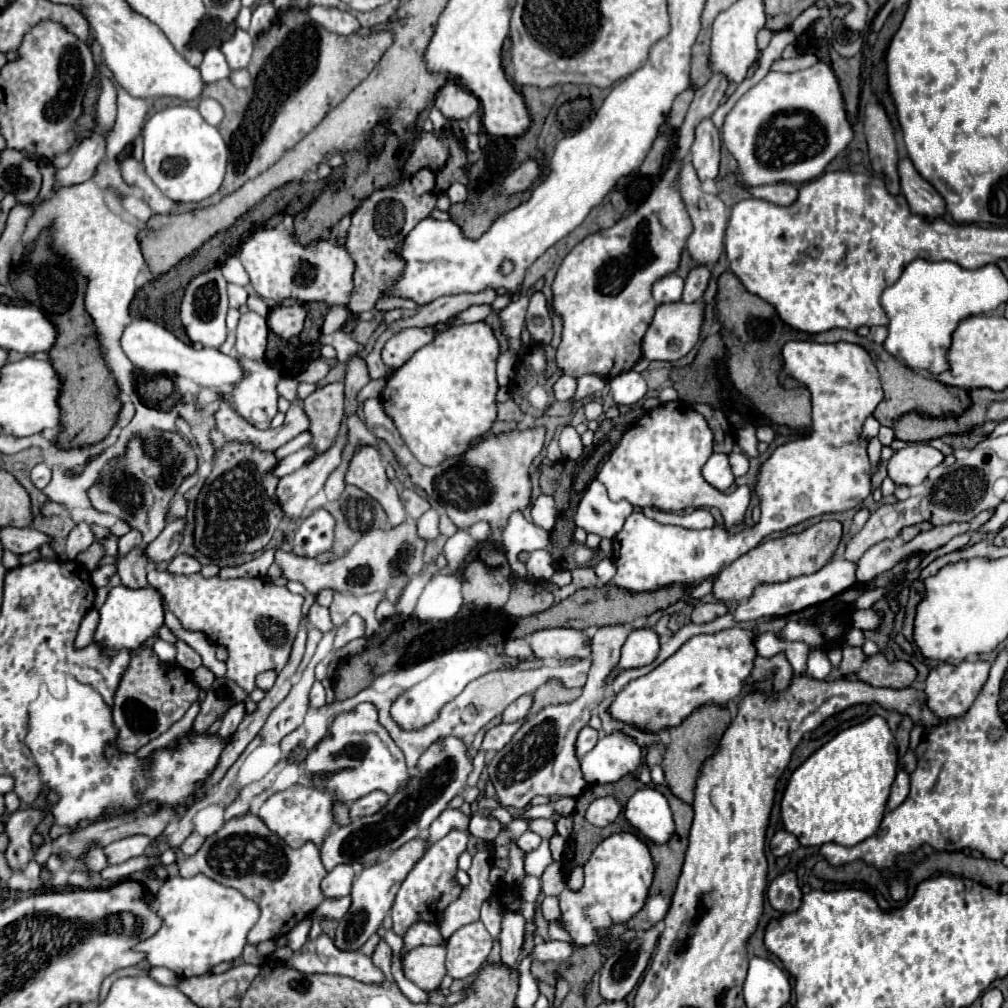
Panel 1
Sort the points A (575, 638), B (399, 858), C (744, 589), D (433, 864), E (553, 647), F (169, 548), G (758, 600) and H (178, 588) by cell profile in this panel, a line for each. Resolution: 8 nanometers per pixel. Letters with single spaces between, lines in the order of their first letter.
A E
B
C
D
F
G
H

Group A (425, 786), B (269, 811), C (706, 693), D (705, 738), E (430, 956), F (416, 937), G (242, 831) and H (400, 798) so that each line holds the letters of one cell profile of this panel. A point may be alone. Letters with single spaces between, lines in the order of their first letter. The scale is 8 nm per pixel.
A H
B
C
D
E
F
G

